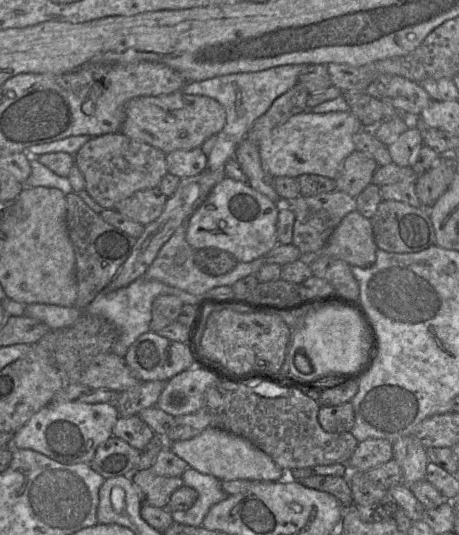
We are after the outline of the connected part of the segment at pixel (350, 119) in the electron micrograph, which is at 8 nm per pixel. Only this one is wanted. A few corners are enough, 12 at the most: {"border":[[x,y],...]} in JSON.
{"border":[[305,110],[257,143],[274,178],[336,179],[362,128]]}

